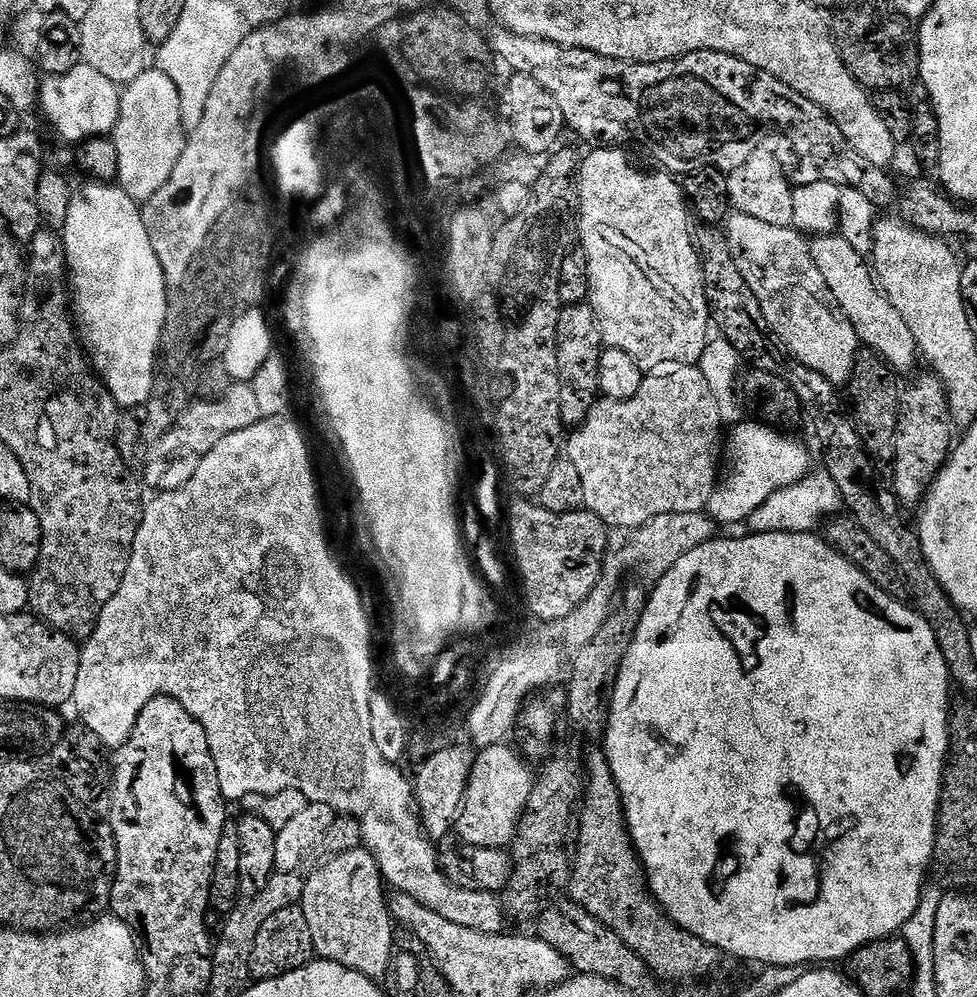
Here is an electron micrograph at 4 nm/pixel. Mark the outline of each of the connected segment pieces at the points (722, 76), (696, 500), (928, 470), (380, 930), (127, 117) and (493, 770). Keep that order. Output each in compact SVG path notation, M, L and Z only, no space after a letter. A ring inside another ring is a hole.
M694 51L678 59L654 63L654 68L648 64L648 72L652 72L652 76L654 76L652 87L664 86L666 80L672 76L676 78L692 74L692 76L698 76L698 78L706 80L708 84L712 84L729 103L738 102L740 106L750 108L750 106L756 106L756 102L758 102L758 106L756 106L758 114L768 114L770 118L778 118L776 114L796 114L796 128L798 128L798 133L802 134L802 140L800 140L802 144L798 144L798 149L793 152L793 155L802 154L802 160L806 160L806 164L804 164L806 174L792 174L793 183L797 187L829 181L839 188L846 187L861 191L877 209L884 210L893 204L896 198L896 184L888 176L889 173L876 164L868 163L866 158L858 155L837 124L816 103L811 103L806 98L800 100L797 94L796 102L794 102L790 98L790 88L784 83L778 82L773 75L766 74L764 71L750 66L748 62L742 62L741 59L721 52L718 52L718 70L716 70L716 52L714 51ZM742 70L744 70L746 78L750 78L750 86L748 86L748 82L742 82L742 78L738 76L738 74L742 74ZM748 92L750 92L750 102L748 102Z
M676 366L663 374L645 375L642 386L638 390L638 394L634 394L634 398L629 400L597 399L584 422L571 433L573 436L567 437L568 456L566 456L566 460L567 463L572 464L573 469L577 471L578 478L581 479L582 494L584 495L583 507L592 512L609 529L612 527L633 530L659 515L690 514L691 512L704 512L707 509L710 494L718 483L718 469L722 464L722 434L720 438L720 432L722 432L722 425L719 420L717 401L715 401L710 385L706 382L700 367Z
M934 374L920 376L912 385L903 389L900 397L900 417L898 418L898 434L896 435L896 473L892 476L892 484L896 487L894 496L901 505L919 505L924 499L936 473L948 461L948 453L954 447L954 425L948 409L948 393L942 382Z
M367 848L346 850L307 875L300 910L306 917L312 949L319 959L338 962L375 980L387 975L395 951L391 931L394 919L377 860Z
M140 72L121 91L120 113L110 139L118 154L118 187L137 202L154 198L174 172L186 139L186 125L180 119L180 95L164 72Z
M499 742L477 753L475 766L466 785L464 805L454 827L463 844L505 849L516 836L520 822L527 813L530 794L535 791L536 778L518 756L519 751L515 750Z

